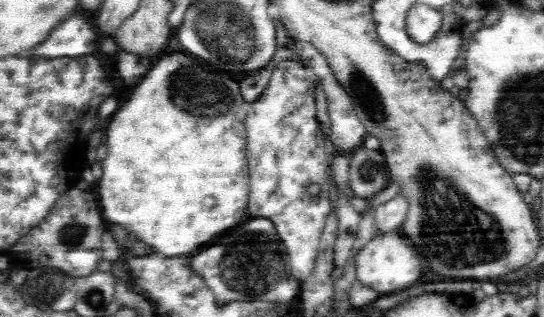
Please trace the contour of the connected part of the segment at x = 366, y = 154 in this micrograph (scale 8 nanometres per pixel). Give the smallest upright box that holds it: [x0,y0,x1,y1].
[349,147,389,201]

